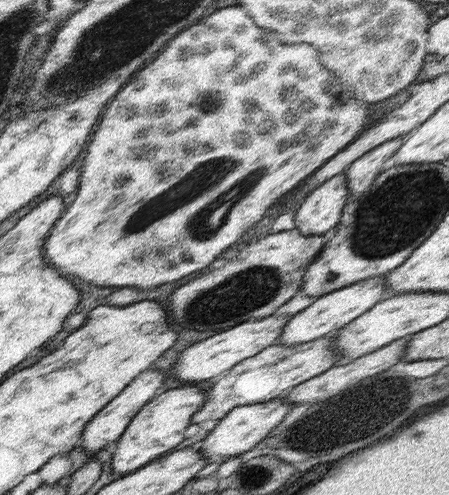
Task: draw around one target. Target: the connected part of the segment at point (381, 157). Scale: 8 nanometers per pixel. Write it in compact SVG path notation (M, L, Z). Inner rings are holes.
M405 135L393 138L366 152L356 159L346 170L348 188L352 198L360 196L383 171L386 161L402 146Z

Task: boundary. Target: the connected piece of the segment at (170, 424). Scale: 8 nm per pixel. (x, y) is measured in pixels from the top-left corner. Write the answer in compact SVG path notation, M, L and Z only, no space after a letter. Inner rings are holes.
M196 386L172 388L154 400L150 400L140 414L134 416L122 438L118 440L112 466L116 474L128 474L145 467L154 458L178 446L184 440L184 431L192 423L192 417L206 402L207 392Z

